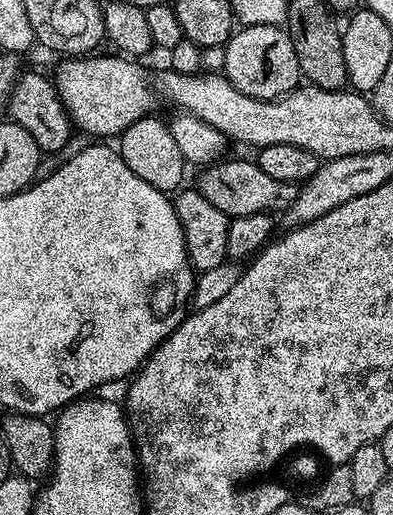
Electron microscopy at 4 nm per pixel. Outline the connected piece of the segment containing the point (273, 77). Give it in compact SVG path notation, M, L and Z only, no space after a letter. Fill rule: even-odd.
M243 25L224 46L224 63L221 72L244 95L261 101L273 101L299 88L302 72L296 59L296 47L292 47L289 32L282 25Z

